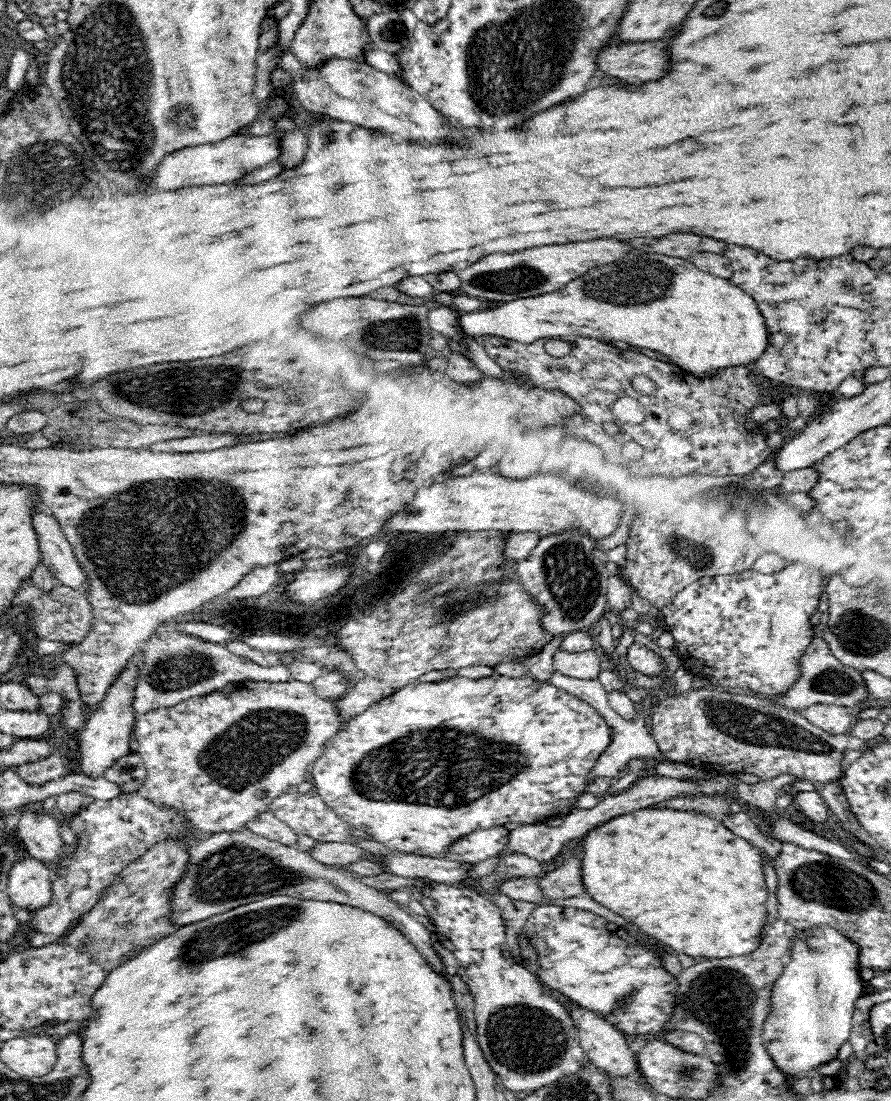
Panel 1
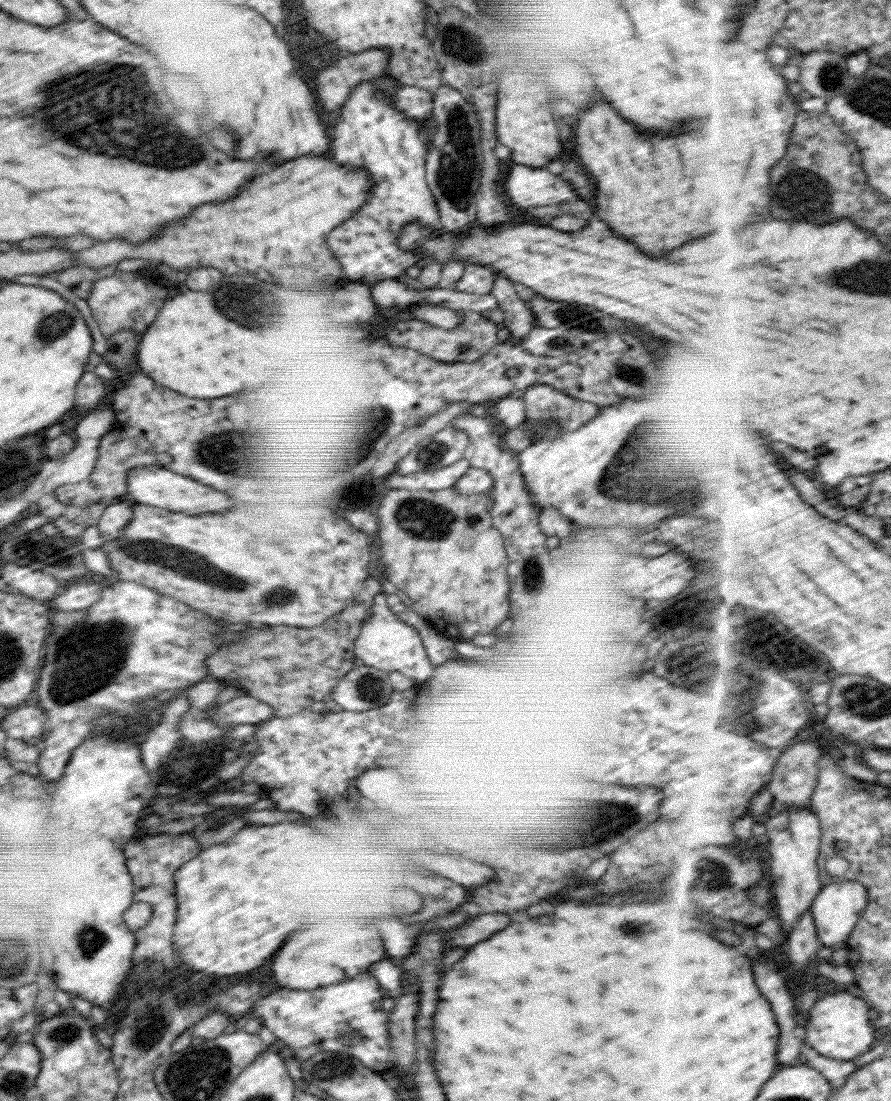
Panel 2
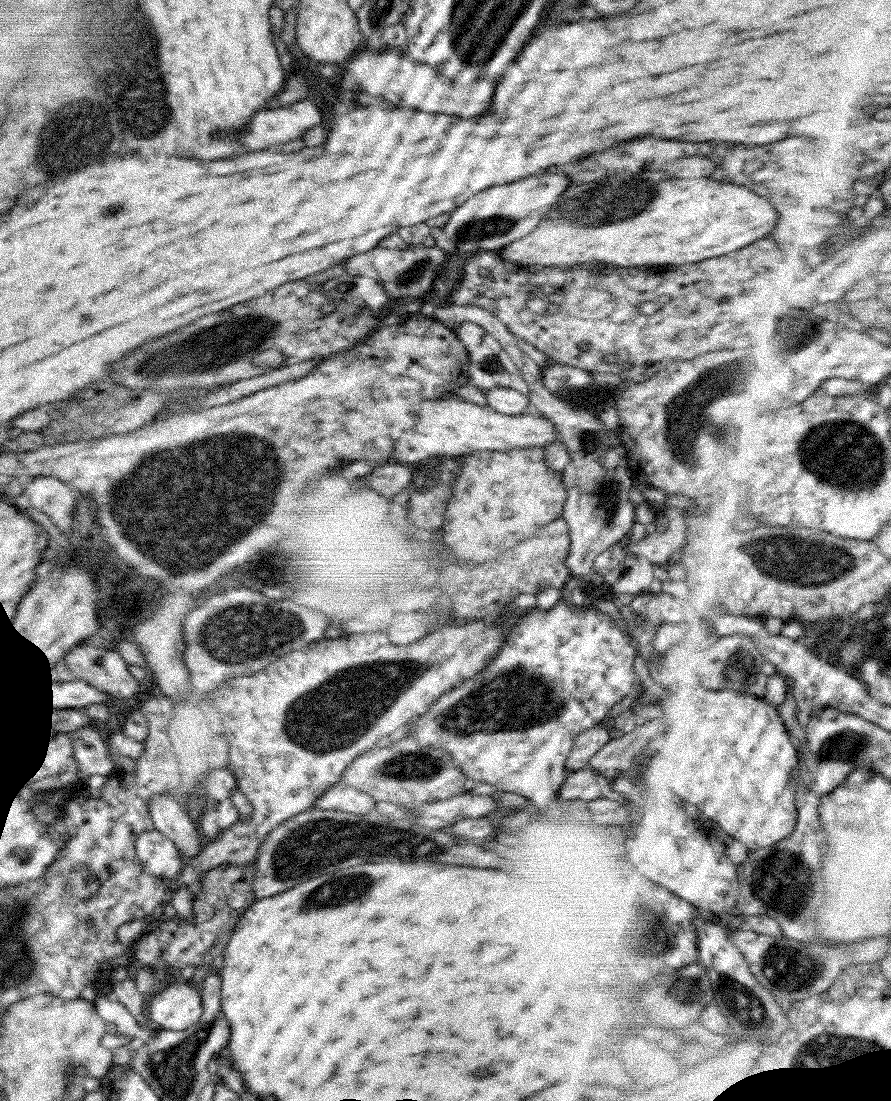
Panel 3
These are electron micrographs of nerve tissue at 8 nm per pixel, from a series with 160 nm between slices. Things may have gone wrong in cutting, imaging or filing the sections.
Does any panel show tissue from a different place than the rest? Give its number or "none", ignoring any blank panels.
none

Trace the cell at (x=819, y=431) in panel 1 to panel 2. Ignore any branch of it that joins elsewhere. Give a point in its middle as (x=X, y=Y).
(x=162, y=488)

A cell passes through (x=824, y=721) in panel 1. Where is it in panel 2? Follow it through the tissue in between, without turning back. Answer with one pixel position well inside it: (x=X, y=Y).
(x=24, y=724)

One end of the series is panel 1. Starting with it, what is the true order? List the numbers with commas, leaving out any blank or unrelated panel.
1, 3, 2

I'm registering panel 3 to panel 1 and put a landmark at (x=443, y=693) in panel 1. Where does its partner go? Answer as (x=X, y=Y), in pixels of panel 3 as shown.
(x=517, y=613)

